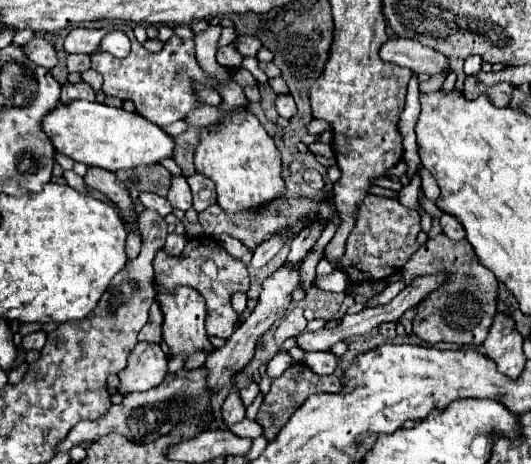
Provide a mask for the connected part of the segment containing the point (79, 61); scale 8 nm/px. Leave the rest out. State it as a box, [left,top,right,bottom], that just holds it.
[67,55,91,73]

